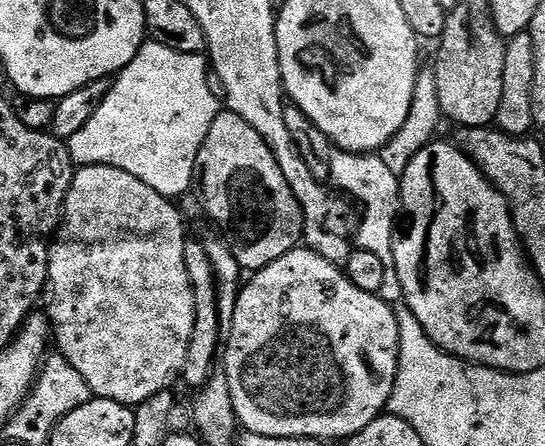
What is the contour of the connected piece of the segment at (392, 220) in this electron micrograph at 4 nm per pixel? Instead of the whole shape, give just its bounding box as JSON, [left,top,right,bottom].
[330,150,404,305]

